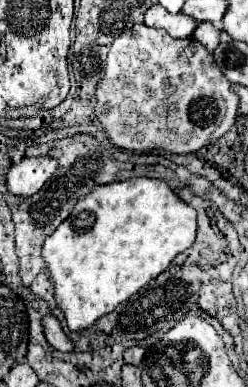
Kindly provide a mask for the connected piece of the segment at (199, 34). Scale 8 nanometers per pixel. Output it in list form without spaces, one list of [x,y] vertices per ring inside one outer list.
[[[200,22],[198,26],[196,26],[196,30],[194,30],[194,38],[204,46],[204,48],[208,48],[210,52],[216,48],[216,44],[220,42],[218,40],[218,34],[220,34],[220,30],[214,26],[214,24],[208,24],[208,22]]]

